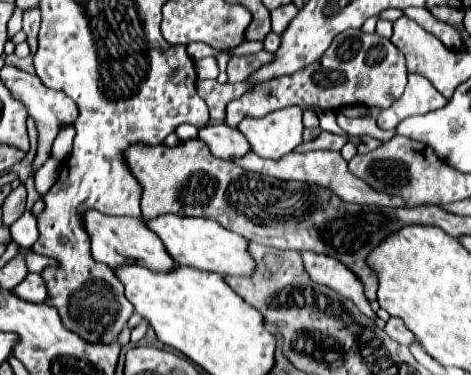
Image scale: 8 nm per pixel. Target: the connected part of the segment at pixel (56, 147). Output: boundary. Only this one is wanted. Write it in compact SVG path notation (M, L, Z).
M63 127L53 143L53 149L51 149L51 157L61 161L63 159L69 159L69 151L73 149L73 137L75 137L75 129L73 127Z

